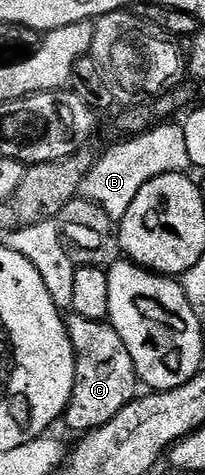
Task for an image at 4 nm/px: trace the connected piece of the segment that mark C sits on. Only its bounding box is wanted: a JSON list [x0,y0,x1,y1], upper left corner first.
[61,314,141,434]

